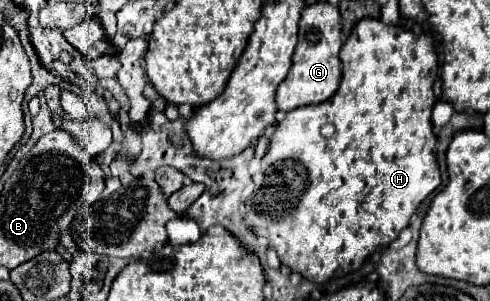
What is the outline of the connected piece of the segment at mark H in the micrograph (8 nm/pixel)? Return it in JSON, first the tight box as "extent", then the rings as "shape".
{"extent":[245,17,441,283],"shape":[[[365,17],[355,25],[341,49],[343,77],[337,93],[325,103],[289,111],[275,127],[271,145],[261,159],[261,169],[253,175],[259,191],[249,199],[245,225],[257,237],[265,237],[281,263],[293,273],[313,283],[325,283],[333,275],[356,273],[377,249],[399,237],[421,201],[439,187],[441,175],[433,155],[437,139],[431,125],[437,67],[433,37],[417,37],[399,25],[385,25],[379,19]]]}

